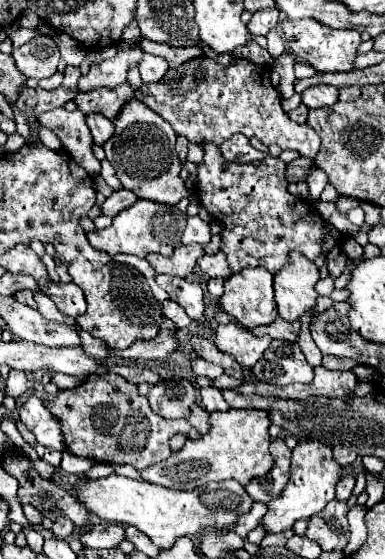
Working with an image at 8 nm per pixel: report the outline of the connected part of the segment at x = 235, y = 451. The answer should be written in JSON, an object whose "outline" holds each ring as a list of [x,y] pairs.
{"outline":[[[226,410],[210,414],[210,432],[198,440],[186,440],[186,444],[174,452],[168,460],[140,470],[140,478],[150,484],[176,490],[192,490],[206,486],[208,482],[236,480],[246,486],[254,478],[264,478],[274,466],[274,458],[268,452],[270,418],[264,410]]]}

